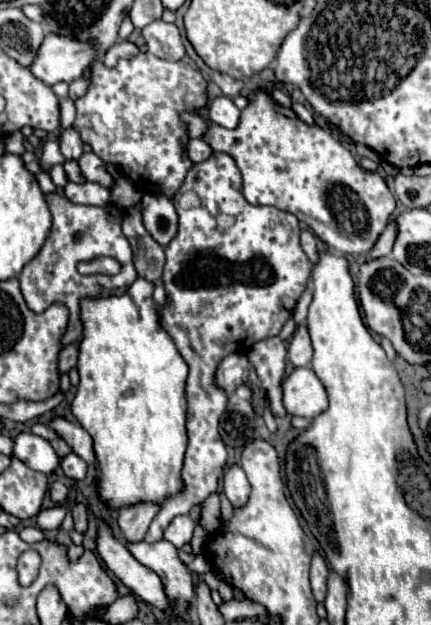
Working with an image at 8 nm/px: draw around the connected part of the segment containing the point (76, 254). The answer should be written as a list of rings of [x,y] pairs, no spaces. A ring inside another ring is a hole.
[[[57,192],[45,194],[45,200],[53,216],[51,234],[45,240],[39,254],[35,256],[35,260],[31,260],[31,264],[27,264],[23,272],[19,274],[19,284],[21,284],[21,292],[23,292],[23,298],[29,310],[33,310],[35,314],[41,314],[53,302],[63,302],[71,310],[67,332],[61,338],[61,344],[69,346],[69,344],[77,344],[77,340],[81,338],[79,300],[87,296],[93,298],[93,296],[125,292],[131,286],[131,282],[137,278],[137,272],[135,272],[133,258],[131,258],[131,246],[121,232],[123,212],[117,206],[113,204],[107,204],[107,206],[71,204],[65,196],[59,196]],[[77,234],[81,236],[81,240],[75,240]],[[101,256],[115,258],[121,264],[121,272],[115,276],[107,276],[107,274],[81,276],[77,272],[77,262],[89,262]]]

